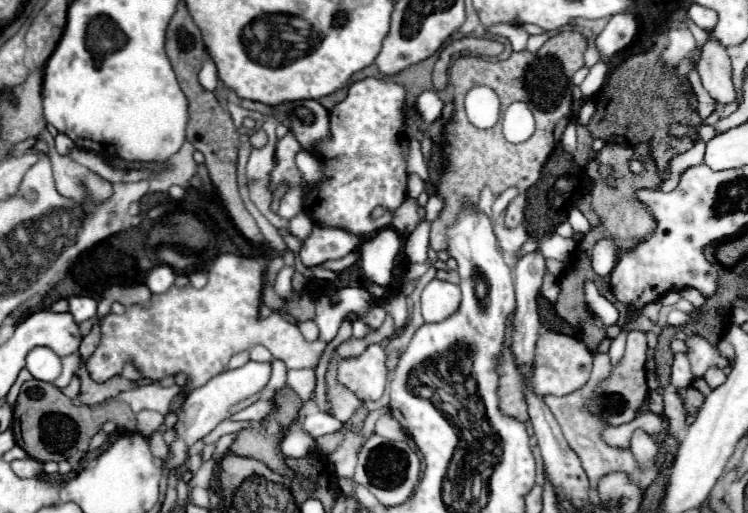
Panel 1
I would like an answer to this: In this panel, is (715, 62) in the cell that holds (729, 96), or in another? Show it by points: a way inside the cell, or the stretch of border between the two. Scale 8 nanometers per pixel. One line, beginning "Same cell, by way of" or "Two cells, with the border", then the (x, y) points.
Same cell, by way of (722, 79)

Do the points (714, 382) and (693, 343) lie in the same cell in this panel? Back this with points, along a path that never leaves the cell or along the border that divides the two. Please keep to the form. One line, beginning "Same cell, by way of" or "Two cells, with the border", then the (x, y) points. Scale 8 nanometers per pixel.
Two cells, with the border (703, 378), (703, 375), (706, 373), (706, 370), (709, 370), (712, 366), (721, 366), (722, 368), (724, 368)

